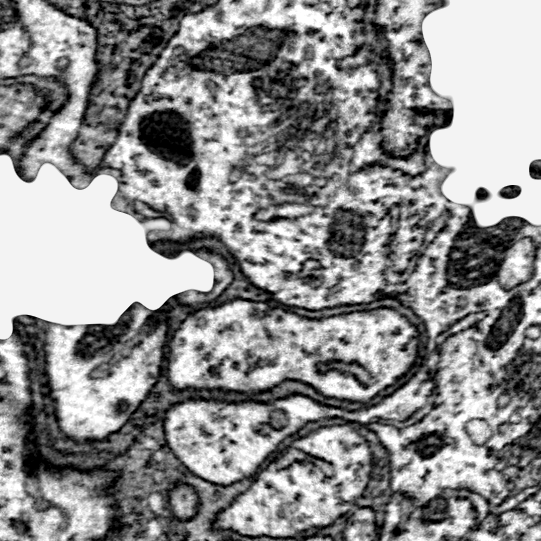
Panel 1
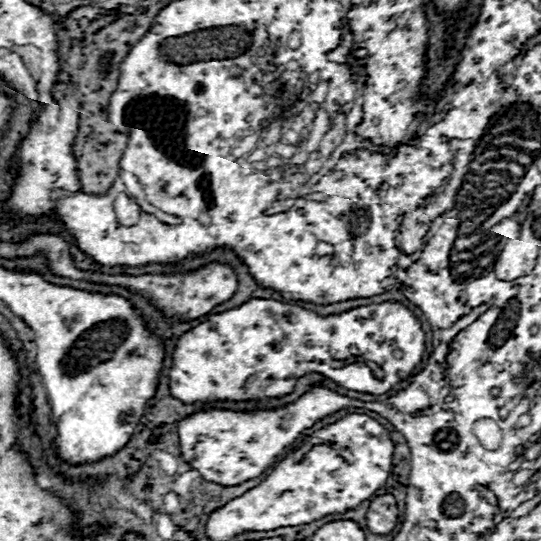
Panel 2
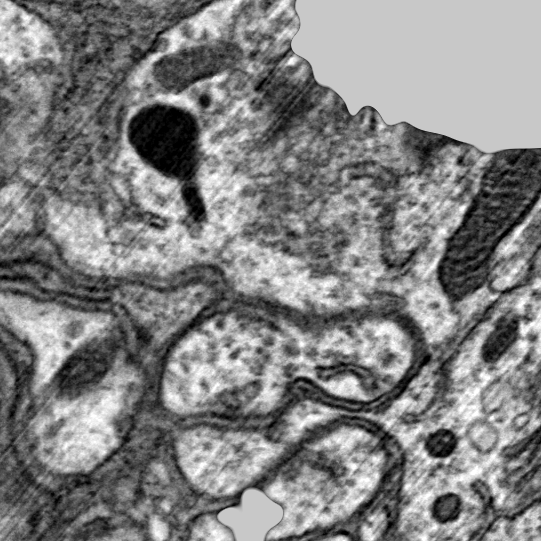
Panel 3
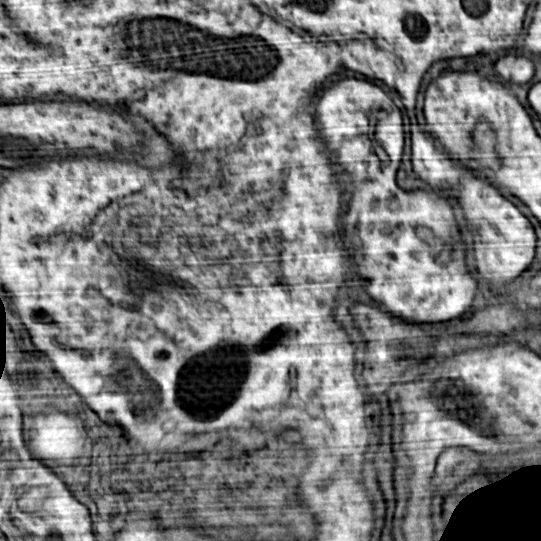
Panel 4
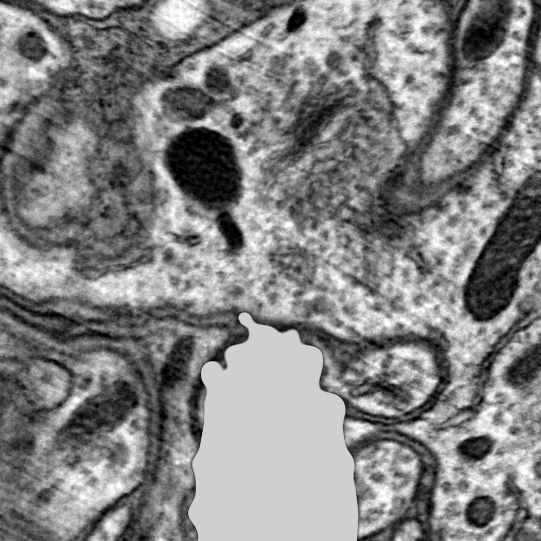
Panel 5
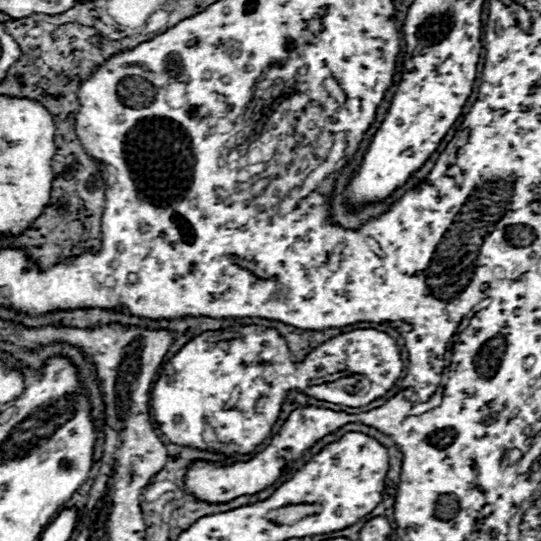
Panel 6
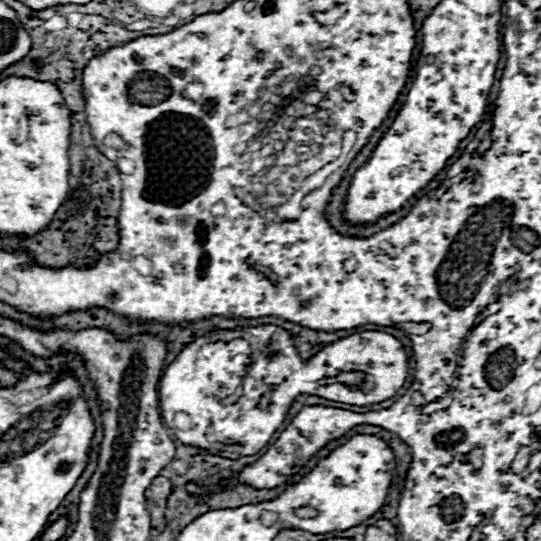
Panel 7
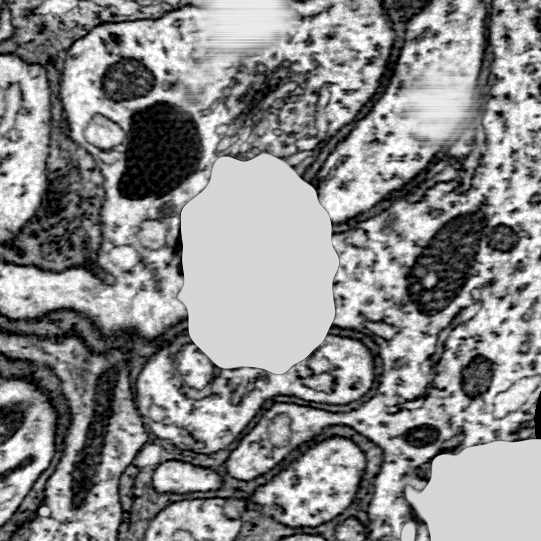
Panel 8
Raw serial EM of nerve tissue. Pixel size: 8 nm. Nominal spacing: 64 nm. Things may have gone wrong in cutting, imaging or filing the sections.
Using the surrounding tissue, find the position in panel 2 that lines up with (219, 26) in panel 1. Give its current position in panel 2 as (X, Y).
(208, 10)

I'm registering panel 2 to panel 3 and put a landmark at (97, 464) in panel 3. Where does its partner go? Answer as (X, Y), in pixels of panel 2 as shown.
(103, 463)

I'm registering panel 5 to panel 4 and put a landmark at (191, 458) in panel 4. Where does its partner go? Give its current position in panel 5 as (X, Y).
(128, 134)

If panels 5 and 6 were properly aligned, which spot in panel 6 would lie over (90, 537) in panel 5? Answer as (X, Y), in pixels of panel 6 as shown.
(45, 531)

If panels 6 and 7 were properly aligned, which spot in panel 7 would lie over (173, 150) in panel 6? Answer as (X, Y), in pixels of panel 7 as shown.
(189, 143)

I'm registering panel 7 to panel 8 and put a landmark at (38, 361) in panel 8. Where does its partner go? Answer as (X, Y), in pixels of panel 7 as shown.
(61, 373)

